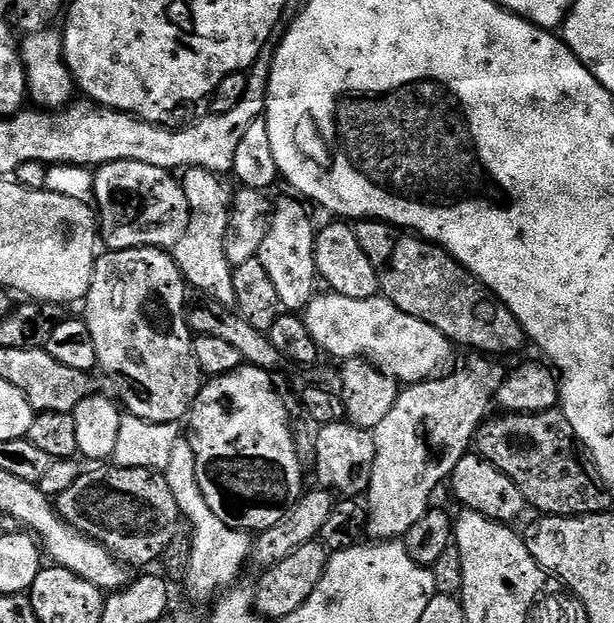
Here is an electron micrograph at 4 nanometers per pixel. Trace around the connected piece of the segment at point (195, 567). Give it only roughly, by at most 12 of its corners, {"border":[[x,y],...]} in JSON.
{"border":[[191,438],[162,474],[192,526],[186,588],[212,599],[249,566],[253,536],[206,505]]}

